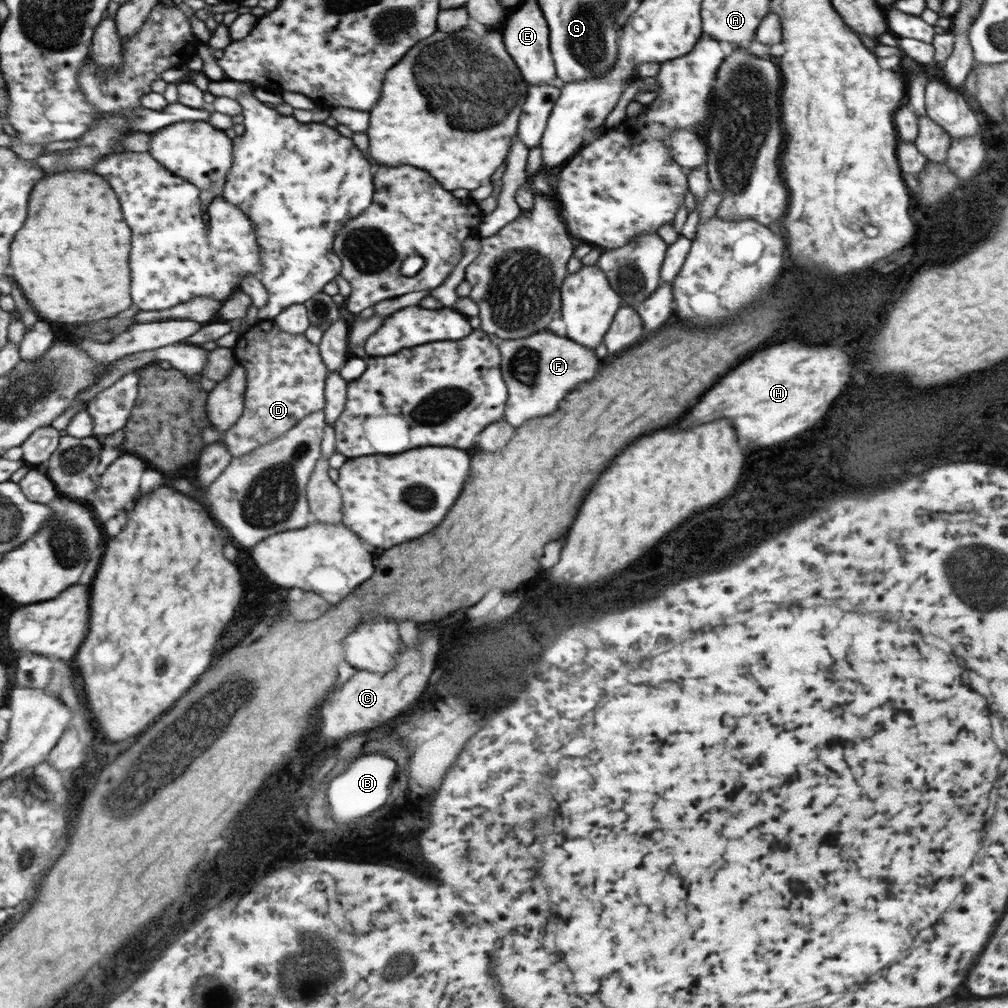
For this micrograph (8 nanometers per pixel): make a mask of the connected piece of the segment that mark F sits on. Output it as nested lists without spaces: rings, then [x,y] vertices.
[[[542,330],[526,338],[500,340],[500,371],[508,390],[503,418],[508,424],[518,428],[530,418],[552,414],[558,410],[558,404],[568,392],[572,392],[578,384],[594,378],[598,366],[596,354],[572,340],[550,330]]]

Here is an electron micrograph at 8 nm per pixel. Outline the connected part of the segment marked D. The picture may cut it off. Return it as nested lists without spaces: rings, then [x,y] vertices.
[[[261,319],[240,335],[234,349],[240,365],[249,371],[244,416],[226,432],[223,440],[234,459],[284,437],[306,417],[326,410],[330,368],[321,353],[321,345],[310,342],[306,334],[290,334],[276,320]]]

